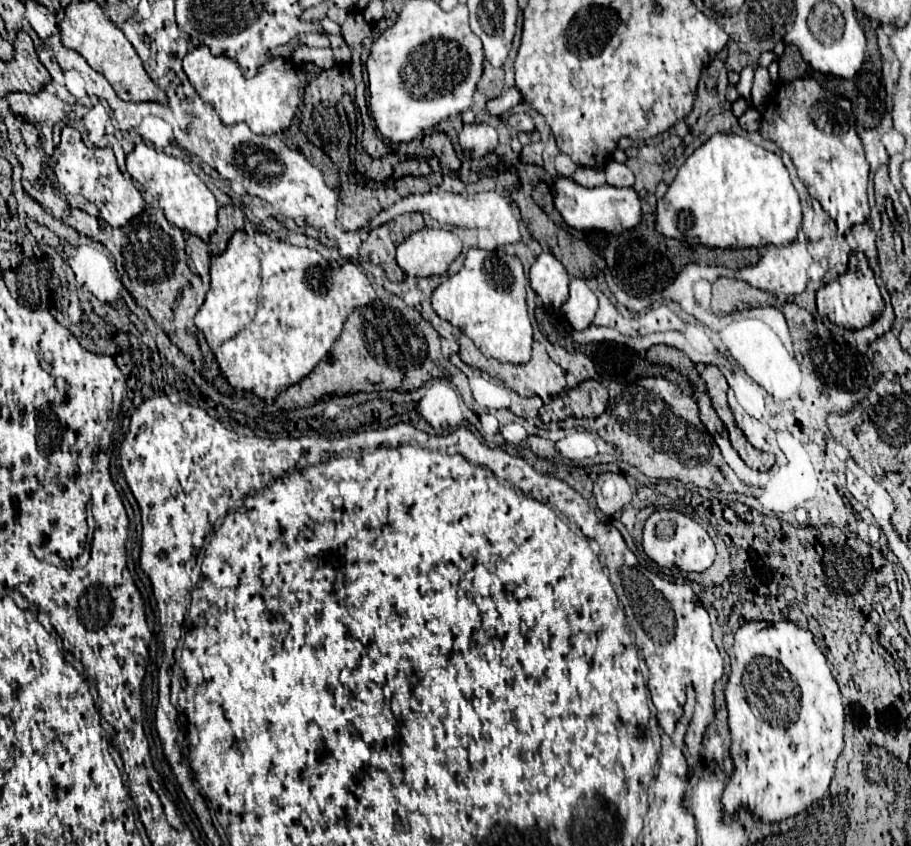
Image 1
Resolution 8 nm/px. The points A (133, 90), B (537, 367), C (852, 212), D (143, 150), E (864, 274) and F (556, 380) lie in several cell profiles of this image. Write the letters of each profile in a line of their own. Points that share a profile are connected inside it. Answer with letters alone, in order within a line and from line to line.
A
B F
C
D
E

